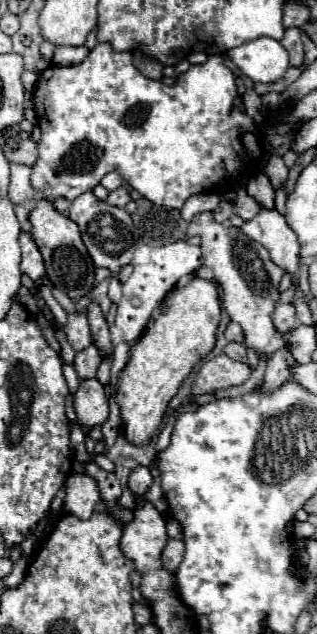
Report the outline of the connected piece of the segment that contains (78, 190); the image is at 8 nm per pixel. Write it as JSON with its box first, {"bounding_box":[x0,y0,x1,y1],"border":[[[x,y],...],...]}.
{"bounding_box":[32,44,268,210],"border":[[[98,44],[94,50],[90,50],[90,54],[80,62],[80,64],[74,64],[74,66],[58,66],[58,64],[50,64],[40,76],[38,76],[38,82],[36,82],[36,90],[34,90],[34,110],[36,110],[36,116],[38,118],[38,126],[42,130],[42,138],[38,141],[38,164],[34,164],[32,168],[32,186],[34,190],[42,192],[44,198],[66,198],[66,200],[74,200],[78,198],[82,192],[88,192],[92,190],[96,184],[100,184],[102,176],[116,170],[126,182],[130,182],[130,186],[134,190],[138,190],[146,200],[150,200],[152,204],[156,206],[164,206],[164,208],[174,208],[174,210],[182,210],[184,202],[194,196],[194,194],[200,194],[200,192],[210,192],[218,186],[218,192],[224,194],[226,192],[226,180],[236,180],[236,174],[244,172],[246,170],[246,164],[248,164],[248,150],[244,148],[244,142],[242,142],[242,134],[248,134],[248,132],[254,132],[260,142],[264,142],[264,132],[268,128],[268,124],[256,124],[244,110],[238,110],[234,108],[234,98],[236,94],[236,84],[234,84],[234,74],[230,68],[226,68],[222,64],[222,56],[208,56],[208,62],[204,64],[194,64],[188,68],[188,72],[180,74],[176,78],[176,84],[174,86],[168,86],[160,80],[150,80],[146,76],[142,76],[134,64],[132,64],[132,54],[130,52],[114,52],[110,44]]]}

